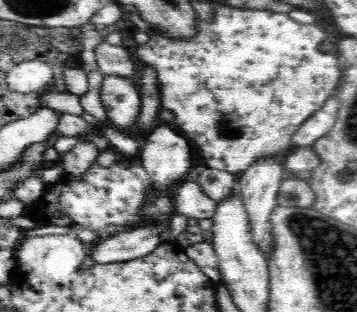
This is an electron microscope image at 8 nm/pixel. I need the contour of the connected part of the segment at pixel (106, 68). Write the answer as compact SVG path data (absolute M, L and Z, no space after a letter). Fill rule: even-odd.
M104 40L95 47L99 71L104 75L130 77L134 74L134 62L122 45L114 45Z

